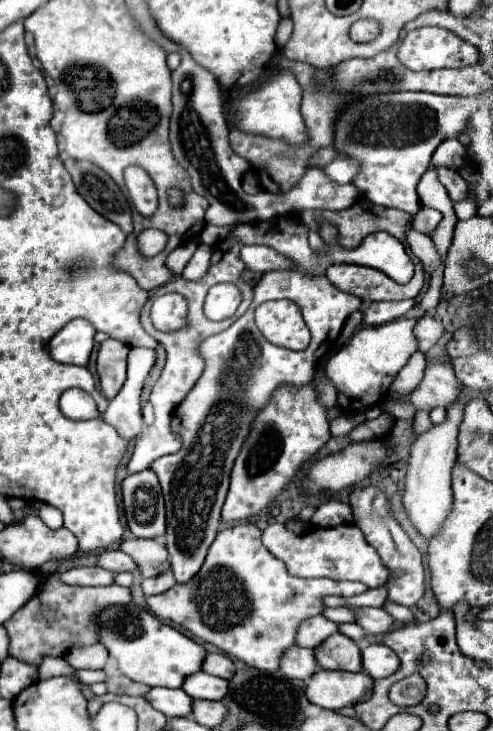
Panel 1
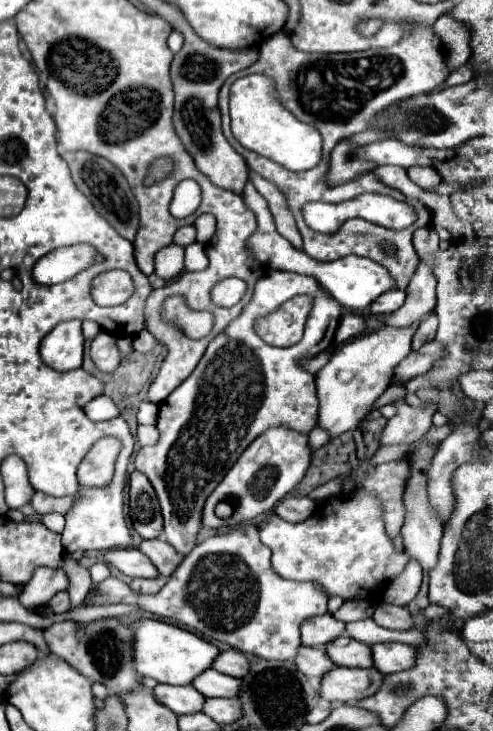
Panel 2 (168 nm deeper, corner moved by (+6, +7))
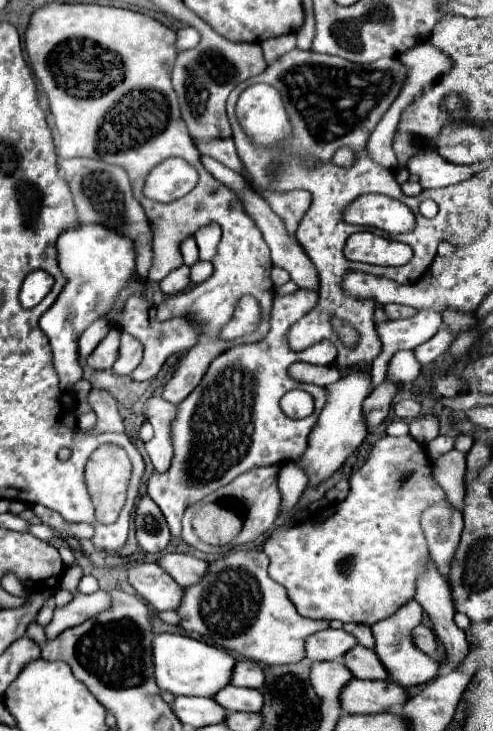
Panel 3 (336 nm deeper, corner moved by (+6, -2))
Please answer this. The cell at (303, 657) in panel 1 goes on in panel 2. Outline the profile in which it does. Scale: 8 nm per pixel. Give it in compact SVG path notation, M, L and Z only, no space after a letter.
M302 646L298 650L298 656L296 656L296 666L308 678L322 678L336 664L330 660L330 656L326 654L324 648L308 648L308 646Z

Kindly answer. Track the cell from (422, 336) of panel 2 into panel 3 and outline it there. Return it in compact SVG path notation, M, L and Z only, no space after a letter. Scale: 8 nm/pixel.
M440 329L440 331L438 331L434 337L430 337L426 343L418 345L418 347L414 349L414 355L416 355L418 363L420 363L422 367L426 367L426 365L430 365L432 361L436 361L438 357L442 357L442 355L448 351L448 347L450 347L452 341L454 341L454 335L452 335L450 331L446 331L446 329Z

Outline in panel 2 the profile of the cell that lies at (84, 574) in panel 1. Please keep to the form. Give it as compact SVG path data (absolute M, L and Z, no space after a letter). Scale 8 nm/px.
M36 568L32 580L24 584L18 600L24 608L36 610L50 602L50 598L68 588L68 578L62 568Z

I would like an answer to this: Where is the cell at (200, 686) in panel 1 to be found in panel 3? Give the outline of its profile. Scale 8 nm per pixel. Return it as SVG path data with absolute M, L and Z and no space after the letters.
M234 685L220 689L212 699L218 705L222 705L226 711L260 711L260 705L264 703L260 691L234 687Z

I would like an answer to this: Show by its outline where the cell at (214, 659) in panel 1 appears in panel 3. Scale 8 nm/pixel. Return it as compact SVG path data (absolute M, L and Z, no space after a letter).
M238 661L234 665L234 669L232 669L230 683L236 685L236 687L254 687L254 689L260 689L260 685L264 685L264 673L252 661Z

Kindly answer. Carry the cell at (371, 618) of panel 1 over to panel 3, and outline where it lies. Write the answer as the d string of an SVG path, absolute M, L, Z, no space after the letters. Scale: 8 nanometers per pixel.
M418 625L416 629L412 629L412 641L420 651L424 651L430 657L436 657L436 637L434 637L432 629Z

